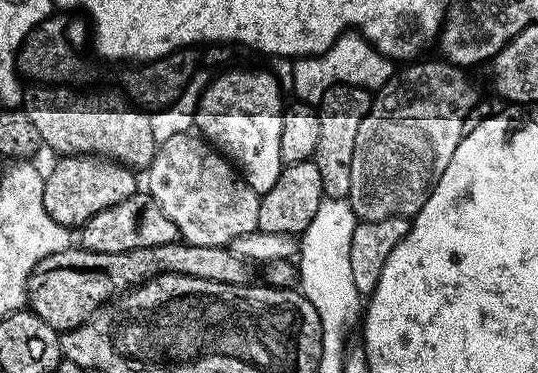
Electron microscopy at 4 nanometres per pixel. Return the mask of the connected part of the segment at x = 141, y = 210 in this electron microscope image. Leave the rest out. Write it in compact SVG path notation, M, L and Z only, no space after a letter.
M148 192L132 194L120 204L111 204L111 208L103 208L103 212L95 212L95 216L91 216L91 220L87 220L85 225L80 227L79 234L81 234L80 249L104 254L155 248L176 242L179 238L175 224L171 224L171 220L163 216L159 204L155 204L155 200Z

